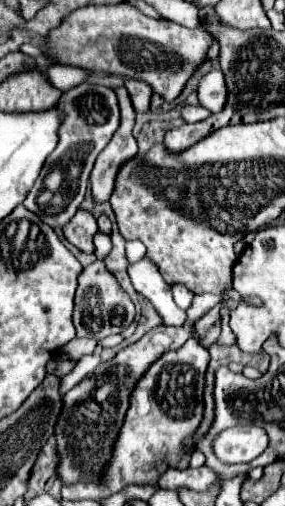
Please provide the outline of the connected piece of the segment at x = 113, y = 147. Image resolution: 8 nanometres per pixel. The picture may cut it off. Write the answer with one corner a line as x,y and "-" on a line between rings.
120,87
120,89
116,89
116,95
118,95
118,103
120,103
120,127
94,163
94,169
90,175
90,189
92,189
94,203
104,203
110,199
110,193
114,191
116,171
126,161
134,159
138,153
136,139
132,137
136,113
132,109
128,91
124,87

